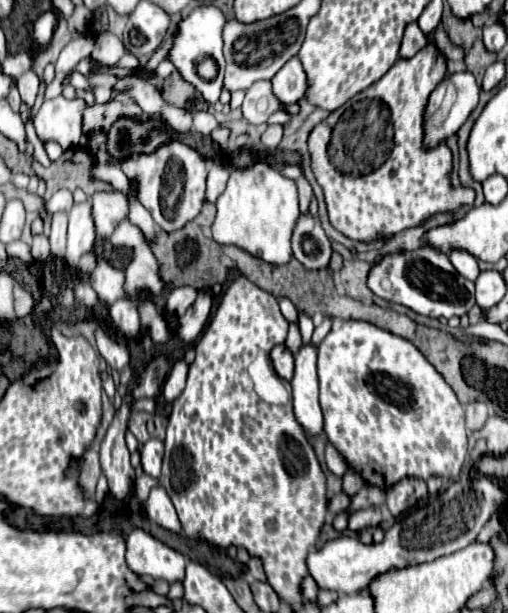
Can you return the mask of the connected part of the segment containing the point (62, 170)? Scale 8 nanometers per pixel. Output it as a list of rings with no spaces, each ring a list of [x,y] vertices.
[[[84,147],[64,151],[62,157],[54,161],[42,177],[46,181],[46,197],[50,197],[60,187],[68,187],[70,191],[80,187],[86,195],[94,195],[96,191],[112,191],[114,187],[110,183],[92,177],[94,163],[90,161],[90,157],[90,149]]]

